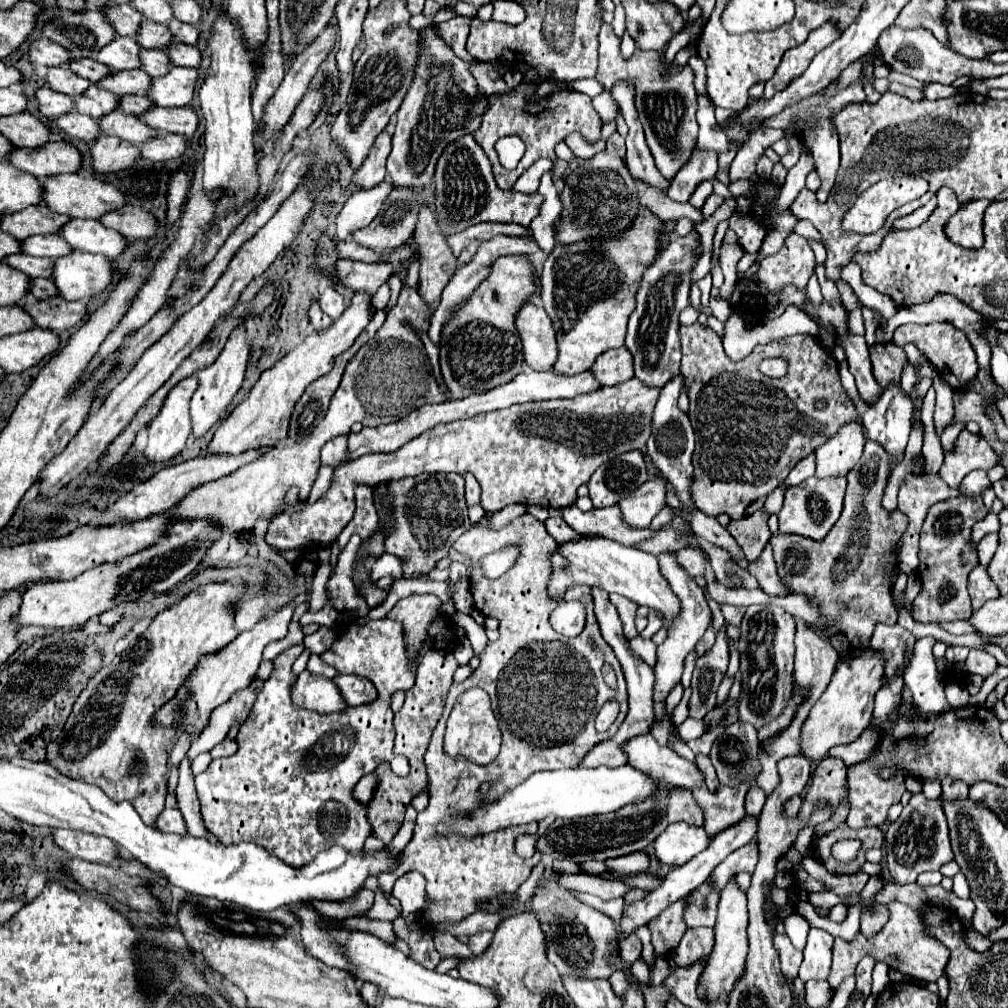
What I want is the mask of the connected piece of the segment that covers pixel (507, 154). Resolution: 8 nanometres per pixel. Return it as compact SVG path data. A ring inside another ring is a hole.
M517 135L503 137L497 141L495 149L501 165L507 170L513 170L525 153L525 144Z

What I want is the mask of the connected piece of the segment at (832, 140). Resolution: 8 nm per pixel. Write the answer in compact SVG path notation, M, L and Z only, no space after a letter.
M853 81L851 85L837 89L833 95L825 95L825 91L811 95L807 99L801 99L799 103L785 107L779 115L773 115L771 119L765 119L767 127L777 127L777 129L789 129L789 127L797 127L795 131L799 135L803 135L803 143L807 147L807 151L813 155L814 168L819 177L821 177L821 189L817 191L817 199L825 202L831 193L831 187L835 183L837 171L840 165L840 144L839 135L835 131L835 123L833 117L843 111L843 107L851 105L851 103L865 103L865 91L861 87L861 81Z

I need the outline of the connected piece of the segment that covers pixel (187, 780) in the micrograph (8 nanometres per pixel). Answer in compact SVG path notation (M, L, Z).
M185 757L179 765L179 785L177 785L177 803L179 803L179 811L185 817L187 823L187 831L191 835L203 835L207 839L211 839L213 843L217 841L209 831L205 831L203 819L201 819L201 811L199 811L199 799L195 795L195 785L193 785L193 773L191 773L191 759Z

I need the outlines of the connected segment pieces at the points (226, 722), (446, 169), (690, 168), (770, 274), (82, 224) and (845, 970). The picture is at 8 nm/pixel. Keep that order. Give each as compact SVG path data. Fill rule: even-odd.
M255 679L251 683L251 687L241 689L237 693L231 695L231 699L219 707L215 707L211 711L209 723L205 725L205 729L201 731L201 735L197 739L193 739L191 749L189 749L189 757L197 757L199 753L211 751L217 743L221 743L227 737L227 731L233 723L243 723L255 703L255 697L259 693L259 689L263 687L261 679Z
M473 135L457 139L443 151L435 169L435 187L435 217L445 235L463 231L481 221L517 223L529 227L529 223L539 215L539 207L543 203L539 193L525 195L499 189L493 179L489 159L483 155L483 149L475 143Z
M695 151L691 161L671 181L671 187L669 187L667 195L674 201L689 201L689 197L693 195L695 187L701 181L715 179L717 159L719 157L715 155L715 151Z
M793 233L787 237L779 253L761 261L757 281L769 291L779 291L787 283L804 289L814 273L815 265L815 256L809 243Z
M71 219L59 233L67 239L77 251L101 253L109 259L115 259L129 247L129 239L117 235L115 229L105 227L101 221L91 219Z
M897 901L889 903L889 911L891 911L889 923L875 937L865 939L861 933L857 933L857 937L851 943L847 943L843 939L835 939L832 949L831 972L828 977L828 982L833 990L839 987L845 977L855 975L855 967L857 967L859 959L863 959L865 955L871 955L877 961L885 961L891 969L897 969L903 975L909 975L917 981L925 981L925 983L937 981L943 975L947 959L949 959L949 951L943 943L939 943L935 937L931 937L923 931L919 913L915 913L915 909L911 909L903 903L897 903ZM833 965L835 965L835 969L833 969Z

